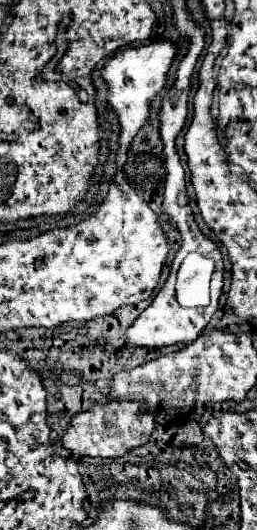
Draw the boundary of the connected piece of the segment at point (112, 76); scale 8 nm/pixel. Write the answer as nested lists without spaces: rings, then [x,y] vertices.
[[[157,40],[139,48],[127,48],[123,54],[115,54],[103,68],[103,78],[109,84],[109,104],[119,116],[121,124],[121,148],[131,146],[135,134],[149,120],[149,108],[153,98],[165,88],[167,72],[177,54],[177,46],[171,40]]]

